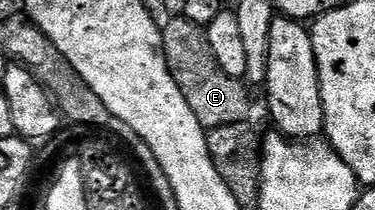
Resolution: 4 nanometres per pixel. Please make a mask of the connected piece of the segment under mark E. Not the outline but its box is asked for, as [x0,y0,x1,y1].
[163,18,252,130]

